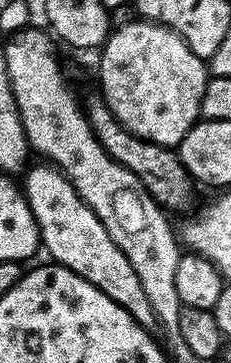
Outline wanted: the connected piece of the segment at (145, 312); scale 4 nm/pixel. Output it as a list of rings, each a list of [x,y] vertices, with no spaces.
[[[38,163],[40,164],[31,165],[25,171],[22,187],[31,212],[35,216],[36,225],[39,226],[41,243],[46,252],[48,248],[49,254],[52,255],[49,257],[55,263],[61,264],[63,268],[69,268],[74,274],[78,274],[94,286],[98,286],[98,290],[102,290],[102,294],[114,298],[114,302],[118,302],[118,306],[122,306],[126,310],[126,314],[130,314],[130,318],[134,318],[134,322],[138,322],[146,329],[155,329],[157,322],[154,306],[150,306],[150,298],[146,298],[146,290],[142,290],[142,282],[138,282],[138,274],[134,274],[134,266],[130,262],[130,258],[126,258],[126,254],[122,254],[122,250],[116,245],[114,238],[110,238],[106,226],[102,226],[102,222],[98,222],[94,212],[82,202],[68,179],[52,165]]]

